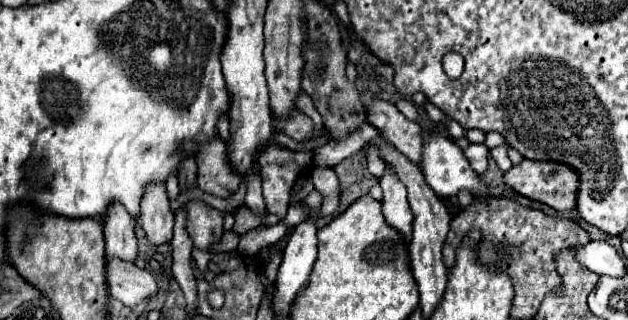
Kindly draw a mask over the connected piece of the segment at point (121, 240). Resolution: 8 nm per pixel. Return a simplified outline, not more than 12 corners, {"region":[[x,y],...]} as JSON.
{"region":[[120,204],[106,214],[106,256],[136,264],[134,220]]}

